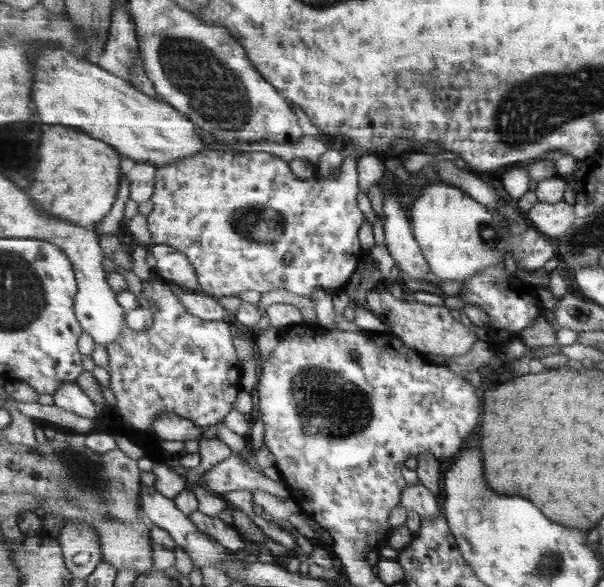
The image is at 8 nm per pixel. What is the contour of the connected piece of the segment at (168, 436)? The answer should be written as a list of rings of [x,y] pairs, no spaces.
[[[161,413],[154,420],[155,439],[158,441],[187,442],[201,440],[201,430],[194,422],[173,413]]]

